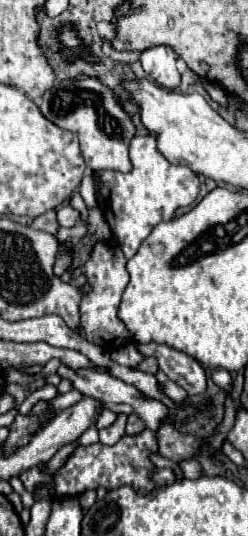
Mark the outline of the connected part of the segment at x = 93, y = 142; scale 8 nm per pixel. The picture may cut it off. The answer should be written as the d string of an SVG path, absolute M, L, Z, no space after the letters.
M88 77L80 81L58 81L50 91L44 93L40 111L54 125L78 135L82 157L92 171L132 171L128 145L130 139L136 135L136 127L132 123L132 117L122 109L120 97L112 89L108 89L100 79Z

